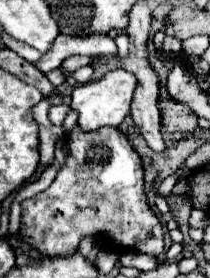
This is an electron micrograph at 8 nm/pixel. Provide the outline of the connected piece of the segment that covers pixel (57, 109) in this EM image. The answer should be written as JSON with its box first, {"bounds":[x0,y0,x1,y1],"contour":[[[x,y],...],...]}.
{"bounds":[50,104,70,126],"contour":[[[68,104],[52,106],[52,108],[50,108],[50,120],[52,120],[52,124],[56,124],[56,126],[62,126],[62,122],[64,122],[64,118],[66,118],[68,110],[70,110],[70,106],[68,106]]]}

